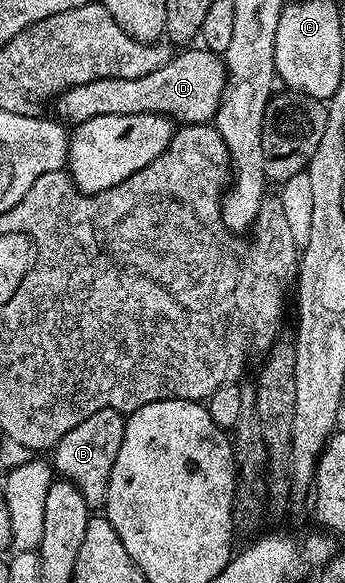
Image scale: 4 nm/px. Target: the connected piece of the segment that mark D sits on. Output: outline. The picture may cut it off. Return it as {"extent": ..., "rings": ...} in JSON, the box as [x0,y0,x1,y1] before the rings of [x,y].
{"extent":[54,47,227,126],"rings":[[[195,47],[176,52],[170,61],[157,67],[157,71],[149,71],[149,75],[141,75],[141,79],[97,79],[93,83],[81,83],[68,89],[54,106],[54,116],[63,123],[71,121],[72,126],[97,115],[138,113],[159,113],[184,125],[214,122],[223,89],[227,86],[227,66],[220,54],[202,47],[191,48]]]}

